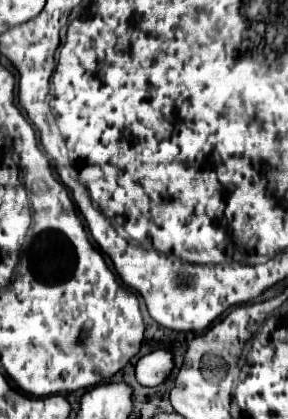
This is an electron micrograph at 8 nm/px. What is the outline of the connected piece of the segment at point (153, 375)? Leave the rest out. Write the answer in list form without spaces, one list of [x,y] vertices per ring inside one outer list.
[[[155,350],[143,358],[139,358],[135,366],[135,376],[141,386],[157,386],[161,384],[173,368],[173,356],[167,350]]]

